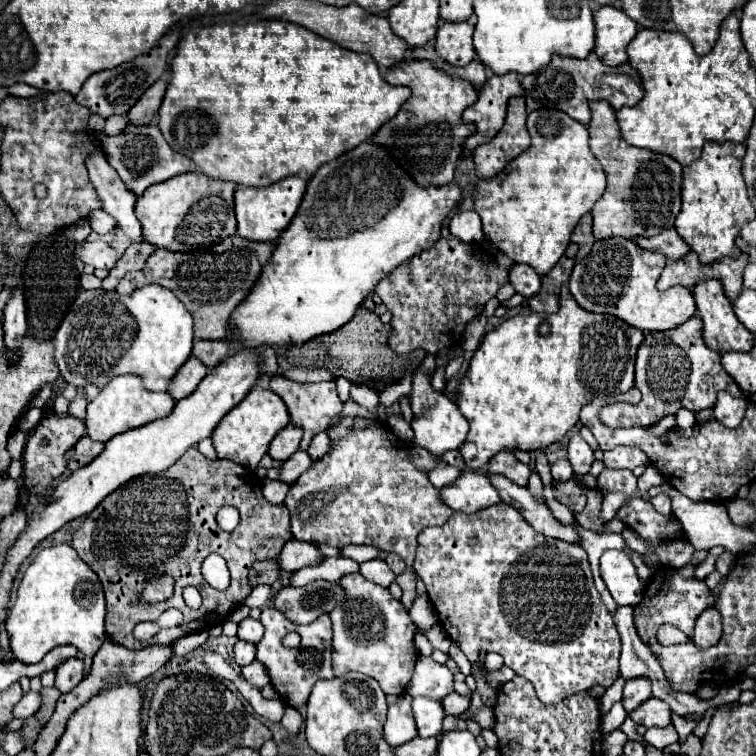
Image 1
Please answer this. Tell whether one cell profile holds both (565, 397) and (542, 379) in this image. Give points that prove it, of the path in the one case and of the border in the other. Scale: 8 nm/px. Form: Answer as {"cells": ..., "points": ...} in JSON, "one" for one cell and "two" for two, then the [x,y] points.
{"cells":"one","points":[[552,391]]}

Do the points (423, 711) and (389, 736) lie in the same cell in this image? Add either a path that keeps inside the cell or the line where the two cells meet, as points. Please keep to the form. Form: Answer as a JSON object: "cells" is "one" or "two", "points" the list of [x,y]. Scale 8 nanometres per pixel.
{"cells":"two","points":[[413,697],[411,707],[413,712],[413,719],[415,720],[416,728],[419,735]]}

